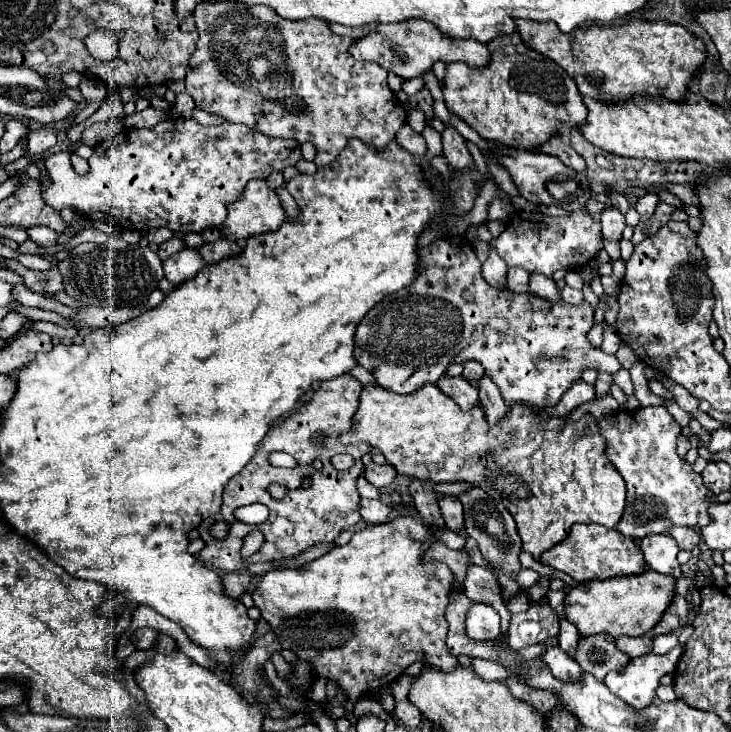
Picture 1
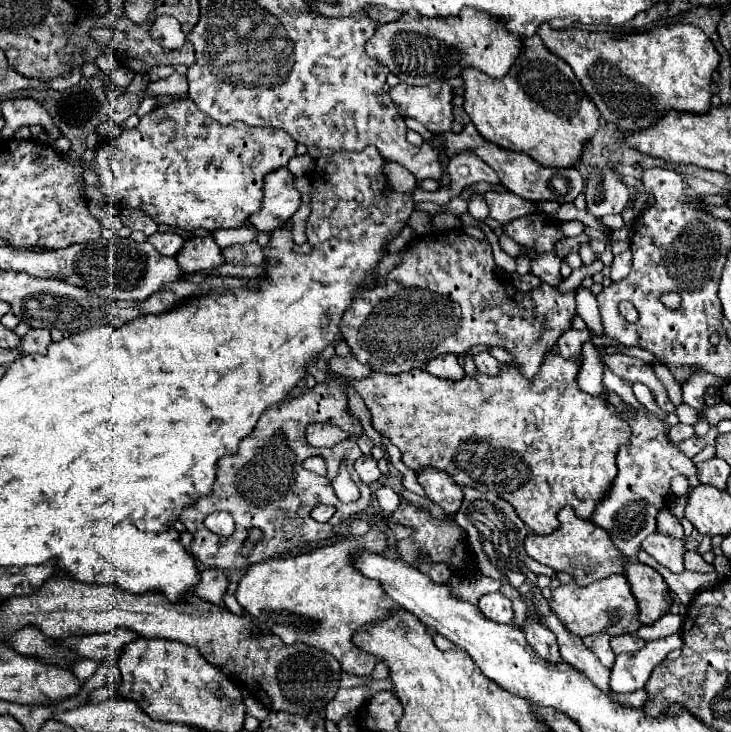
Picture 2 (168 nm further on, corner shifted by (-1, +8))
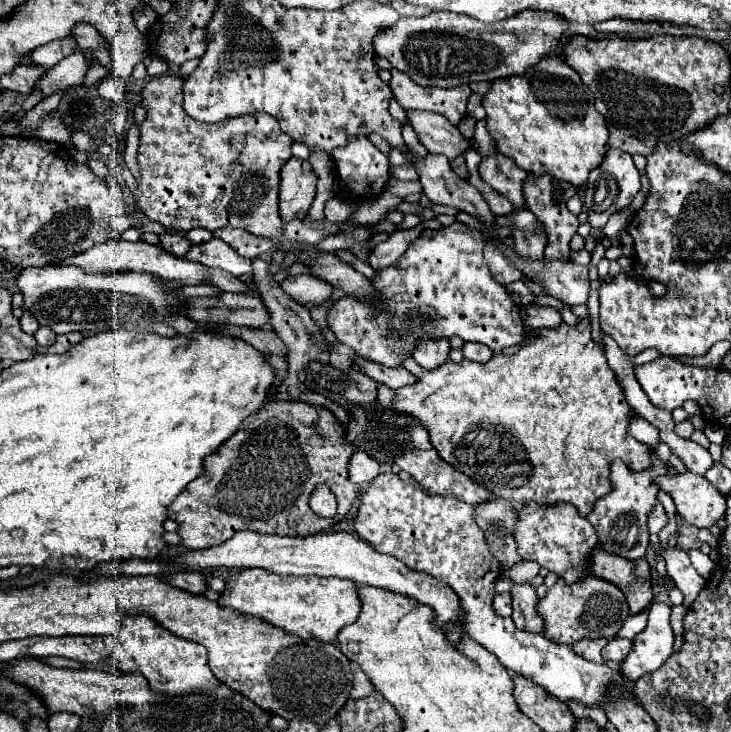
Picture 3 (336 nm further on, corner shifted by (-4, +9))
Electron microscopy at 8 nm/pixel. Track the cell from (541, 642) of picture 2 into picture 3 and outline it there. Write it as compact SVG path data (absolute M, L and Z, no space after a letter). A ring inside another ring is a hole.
M526 583L526 585L514 585L510 595L512 595L512 605L514 605L512 621L516 623L516 627L524 631L536 631L536 633L546 631L542 617L538 617L536 613L536 603L538 603L536 591Z

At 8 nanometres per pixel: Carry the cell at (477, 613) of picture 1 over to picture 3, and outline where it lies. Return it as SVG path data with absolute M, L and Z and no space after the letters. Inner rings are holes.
M498 593L494 597L494 611L498 611L498 615L502 617L510 617L512 615L512 597L508 593Z

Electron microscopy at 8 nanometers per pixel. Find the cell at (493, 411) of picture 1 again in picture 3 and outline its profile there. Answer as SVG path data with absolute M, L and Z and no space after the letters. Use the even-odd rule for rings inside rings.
M464 343L462 353L464 353L466 359L478 361L478 363L486 363L486 361L490 361L492 355L494 355L494 353L492 353L486 345L482 345L482 343Z

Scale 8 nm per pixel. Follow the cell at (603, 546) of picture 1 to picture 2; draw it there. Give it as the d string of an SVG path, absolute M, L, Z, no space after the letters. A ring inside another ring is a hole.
M565 506L559 510L559 528L555 532L545 536L529 534L523 546L527 556L531 556L539 564L545 564L553 570L571 574L579 586L589 586L595 580L607 578L611 574L621 574L623 566L627 564L627 560L623 560L623 556L619 556L617 548L611 544L611 538L607 536L607 532L603 532L599 526L591 524L589 520L577 518L571 506Z

